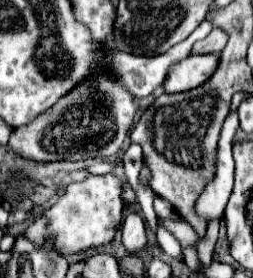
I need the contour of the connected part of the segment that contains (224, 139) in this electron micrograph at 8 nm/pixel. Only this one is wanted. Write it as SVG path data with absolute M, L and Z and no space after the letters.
M237 113L227 115L223 129L221 129L221 137L219 137L219 145L217 145L217 165L215 165L215 177L205 185L203 193L199 195L199 201L195 201L197 209L195 213L205 219L207 223L217 219L221 221L223 217L223 209L227 205L229 193L233 189L233 137L237 131Z

